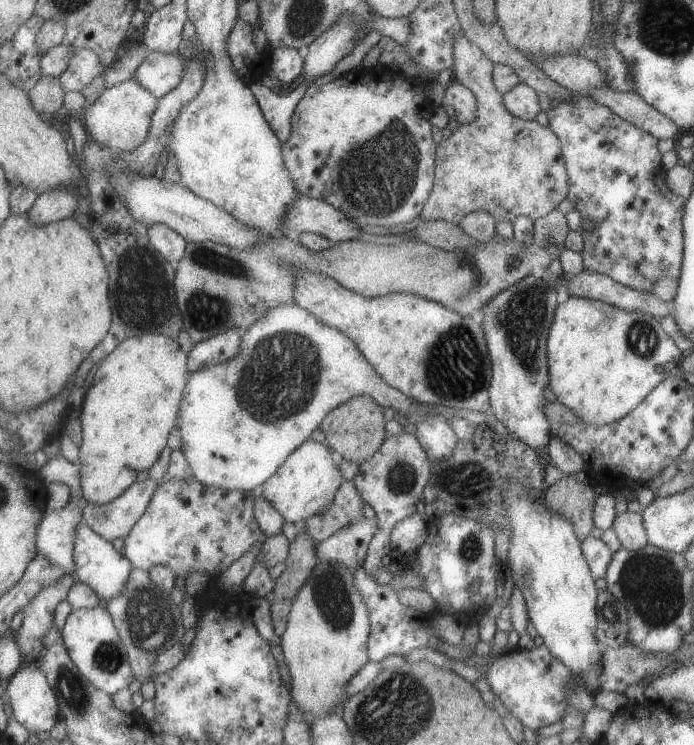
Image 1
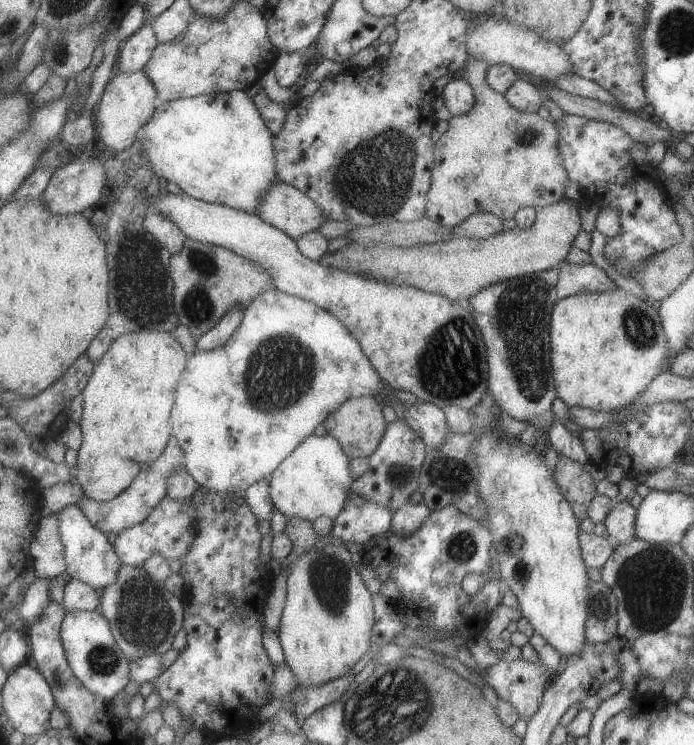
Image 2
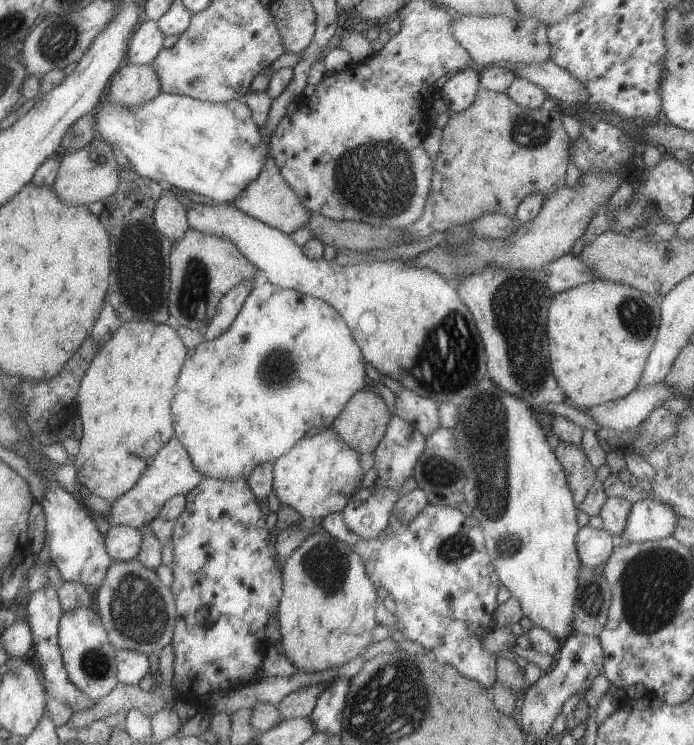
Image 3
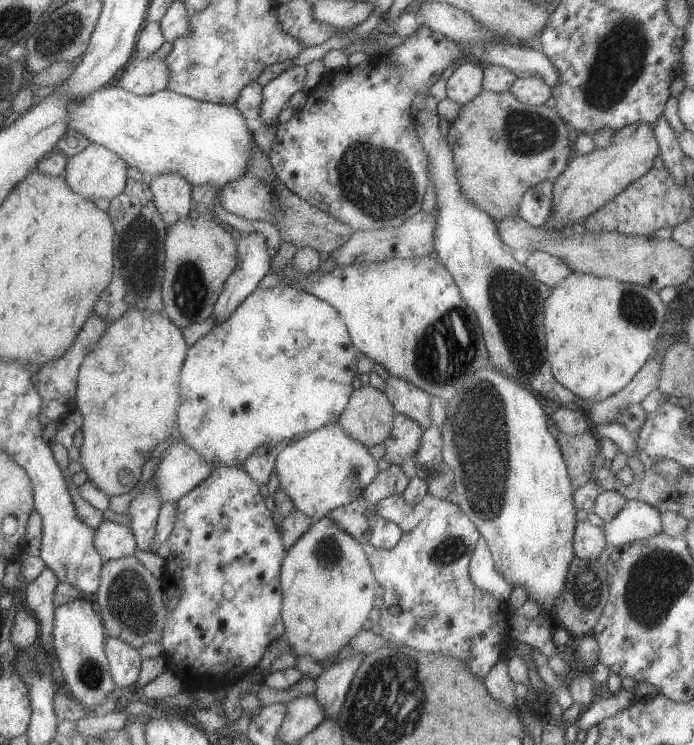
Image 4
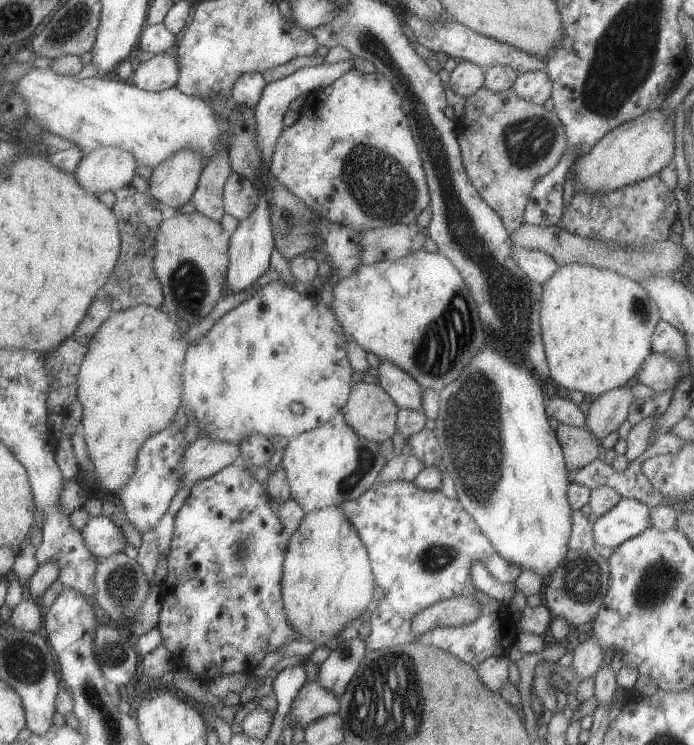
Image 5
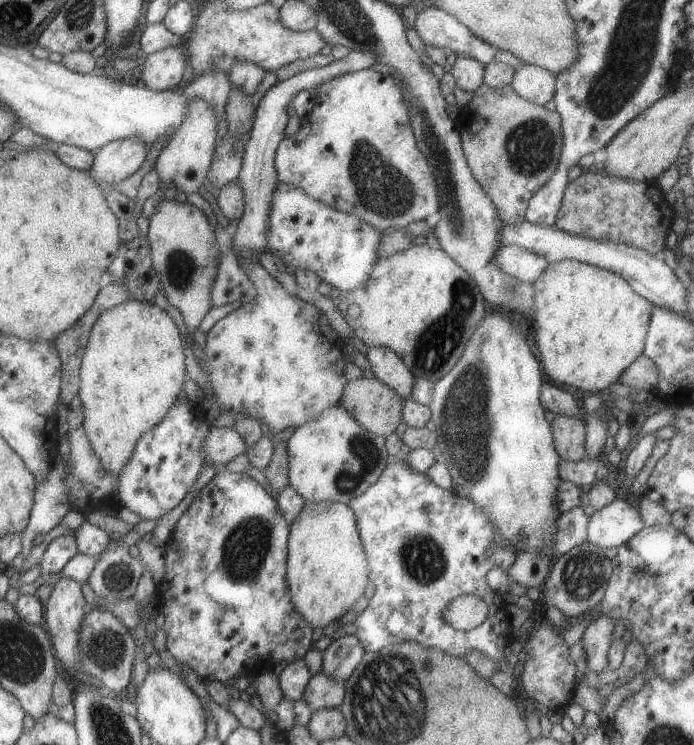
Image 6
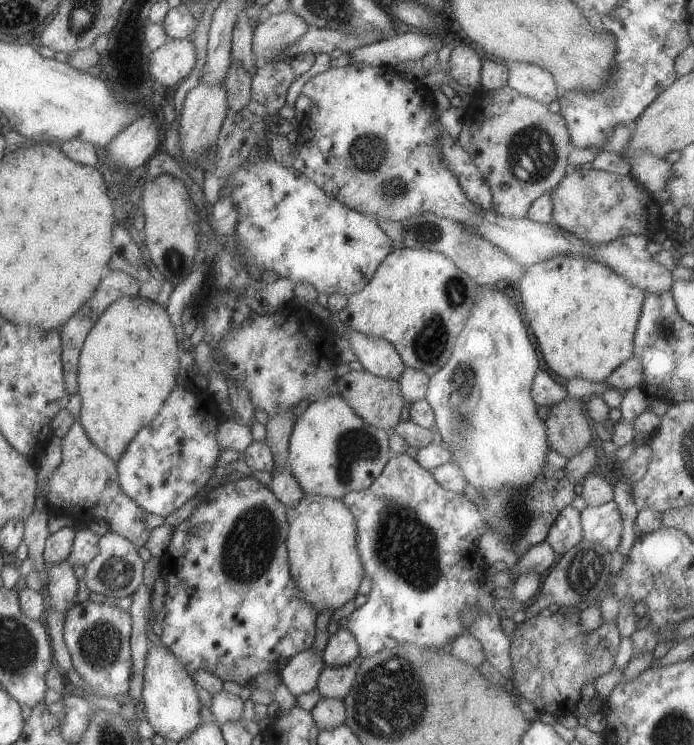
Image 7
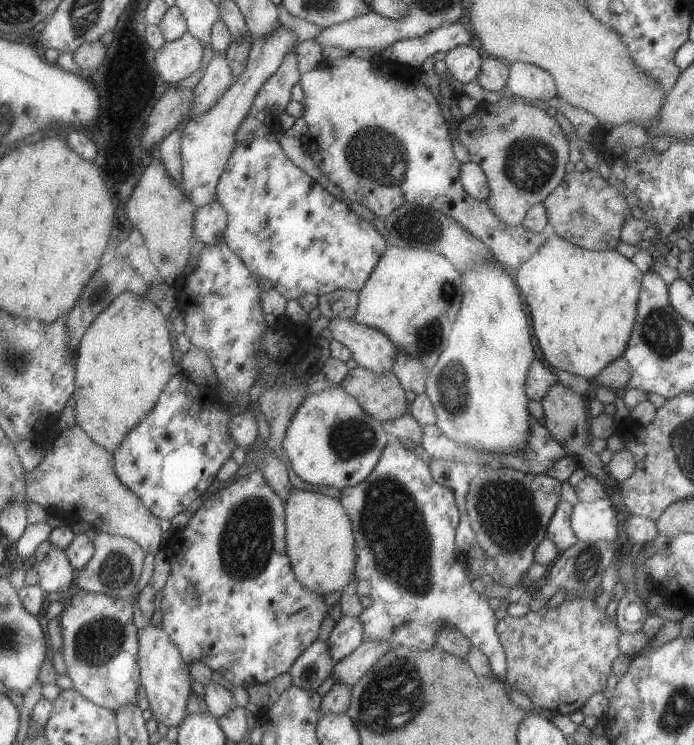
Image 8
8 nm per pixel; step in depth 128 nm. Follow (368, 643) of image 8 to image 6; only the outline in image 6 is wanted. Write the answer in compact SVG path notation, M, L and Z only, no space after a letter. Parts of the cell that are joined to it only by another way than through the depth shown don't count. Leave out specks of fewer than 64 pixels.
M320 671L307 682L302 699L313 712L319 709L337 709L343 702L344 694L344 682L331 680Z

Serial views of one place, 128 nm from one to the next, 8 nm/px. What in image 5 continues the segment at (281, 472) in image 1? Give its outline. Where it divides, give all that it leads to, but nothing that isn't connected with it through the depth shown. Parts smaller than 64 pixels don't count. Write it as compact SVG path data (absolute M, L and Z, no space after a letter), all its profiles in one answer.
M339 411L325 424L290 438L283 449L279 466L285 472L290 497L307 514L356 500L378 480L385 461L386 457L379 454L378 443L359 438L345 424L343 413Z

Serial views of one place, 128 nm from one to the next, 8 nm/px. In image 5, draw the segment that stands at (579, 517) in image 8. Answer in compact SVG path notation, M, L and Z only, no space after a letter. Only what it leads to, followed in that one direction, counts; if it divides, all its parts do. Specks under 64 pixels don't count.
M621 500L605 514L598 516L592 524L593 540L599 548L612 548L622 542L635 538L650 527L649 507L639 500Z

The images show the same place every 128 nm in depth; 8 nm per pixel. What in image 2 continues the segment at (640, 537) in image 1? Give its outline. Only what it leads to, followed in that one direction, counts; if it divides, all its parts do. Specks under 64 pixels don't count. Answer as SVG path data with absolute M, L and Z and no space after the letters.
M615 500L603 523L614 542L625 544L636 538L635 510L626 501Z

